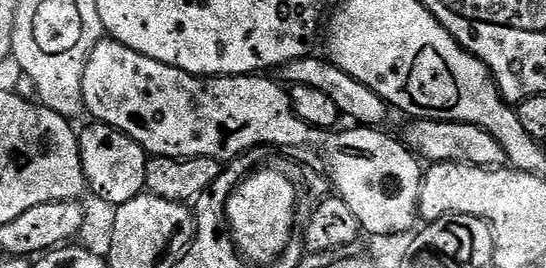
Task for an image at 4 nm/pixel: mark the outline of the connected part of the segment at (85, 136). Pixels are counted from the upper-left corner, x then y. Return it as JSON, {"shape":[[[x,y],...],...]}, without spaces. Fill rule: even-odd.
{"shape":[[[89,122],[89,127],[79,132],[80,160],[84,170],[84,182],[89,192],[93,191],[104,203],[112,203],[113,208],[121,207],[126,201],[145,194],[146,165],[149,154],[138,141],[126,133],[105,123]]]}

